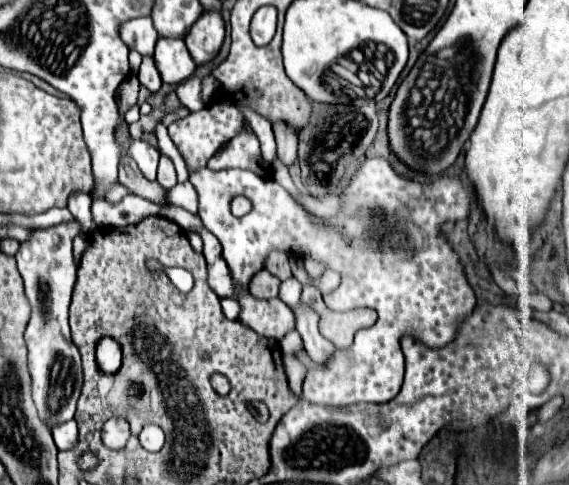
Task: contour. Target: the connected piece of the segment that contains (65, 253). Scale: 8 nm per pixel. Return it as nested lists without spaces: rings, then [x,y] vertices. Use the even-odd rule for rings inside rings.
[[[62,223],[44,231],[34,231],[32,241],[22,243],[16,261],[24,279],[26,297],[32,307],[32,317],[26,327],[24,339],[28,347],[28,367],[32,377],[32,395],[38,409],[38,417],[56,427],[70,421],[76,413],[76,401],[82,389],[82,365],[80,351],[70,339],[68,305],[72,287],[76,283],[76,267],[72,261],[72,239],[80,233],[80,223]]]

